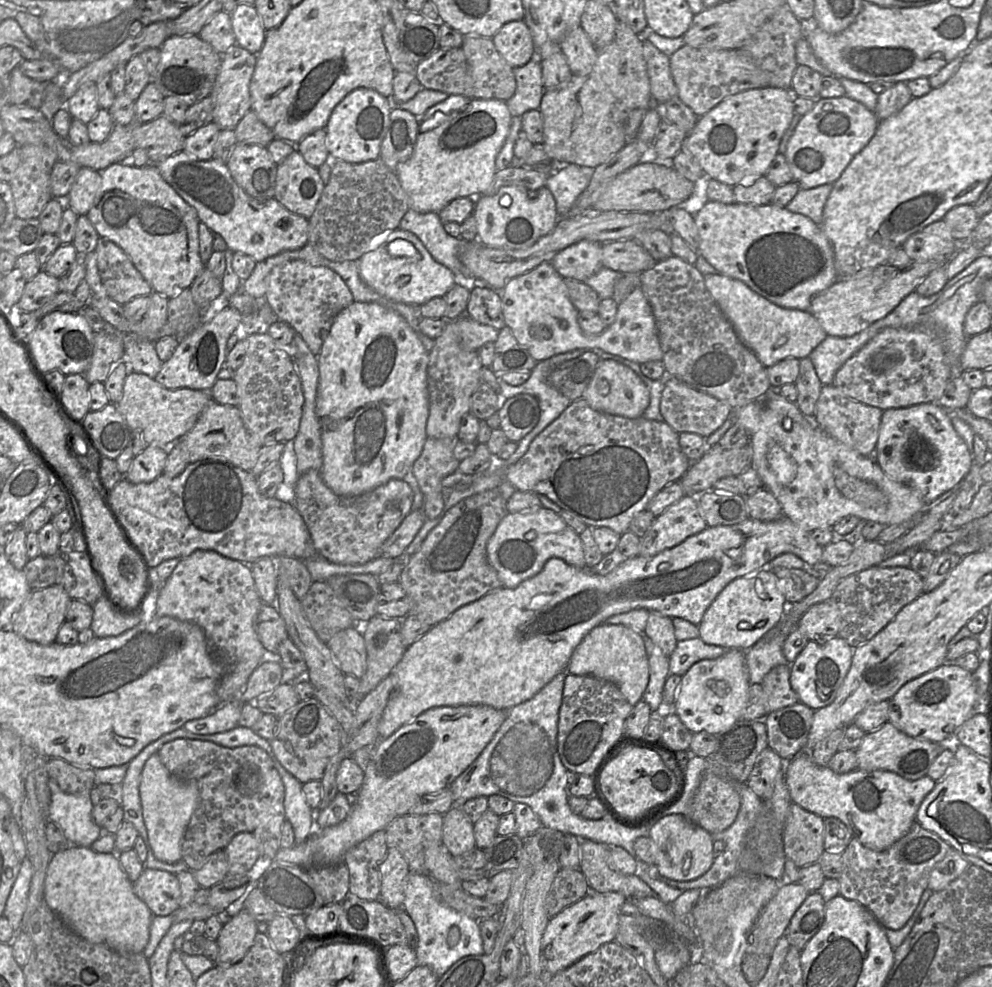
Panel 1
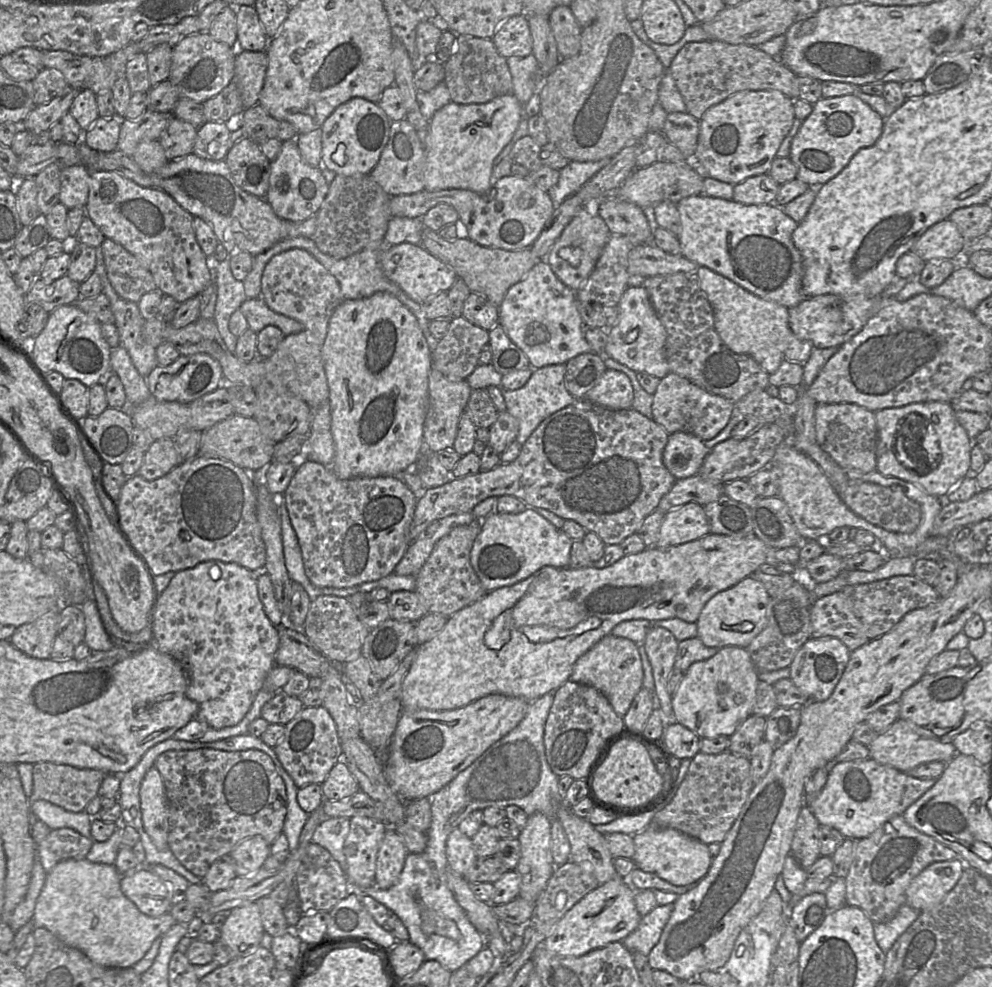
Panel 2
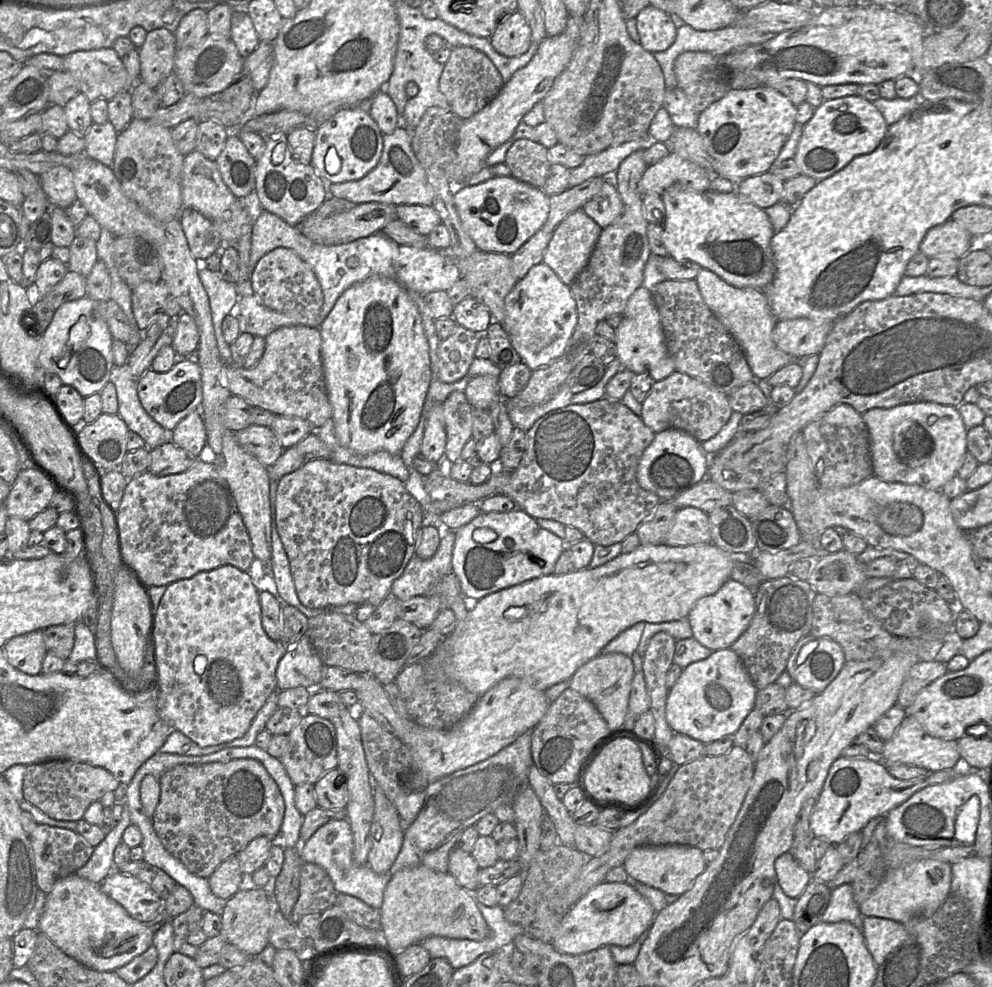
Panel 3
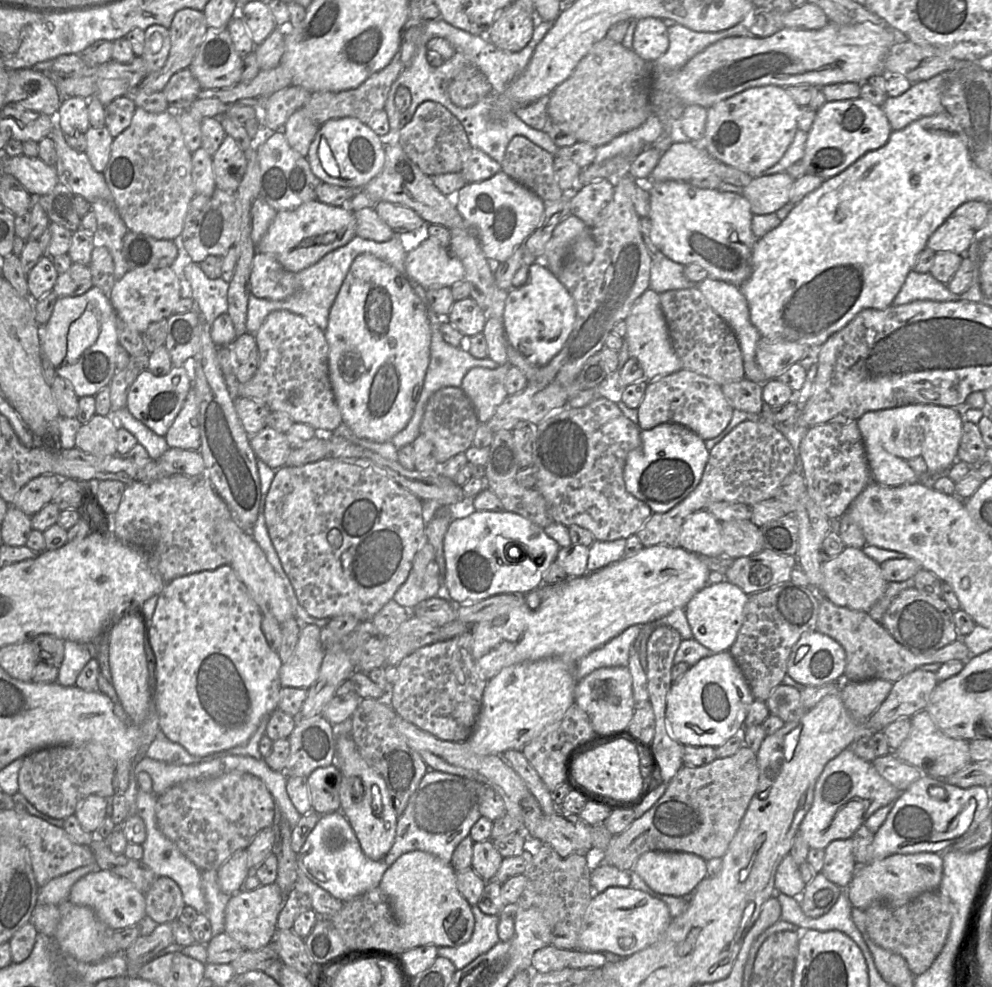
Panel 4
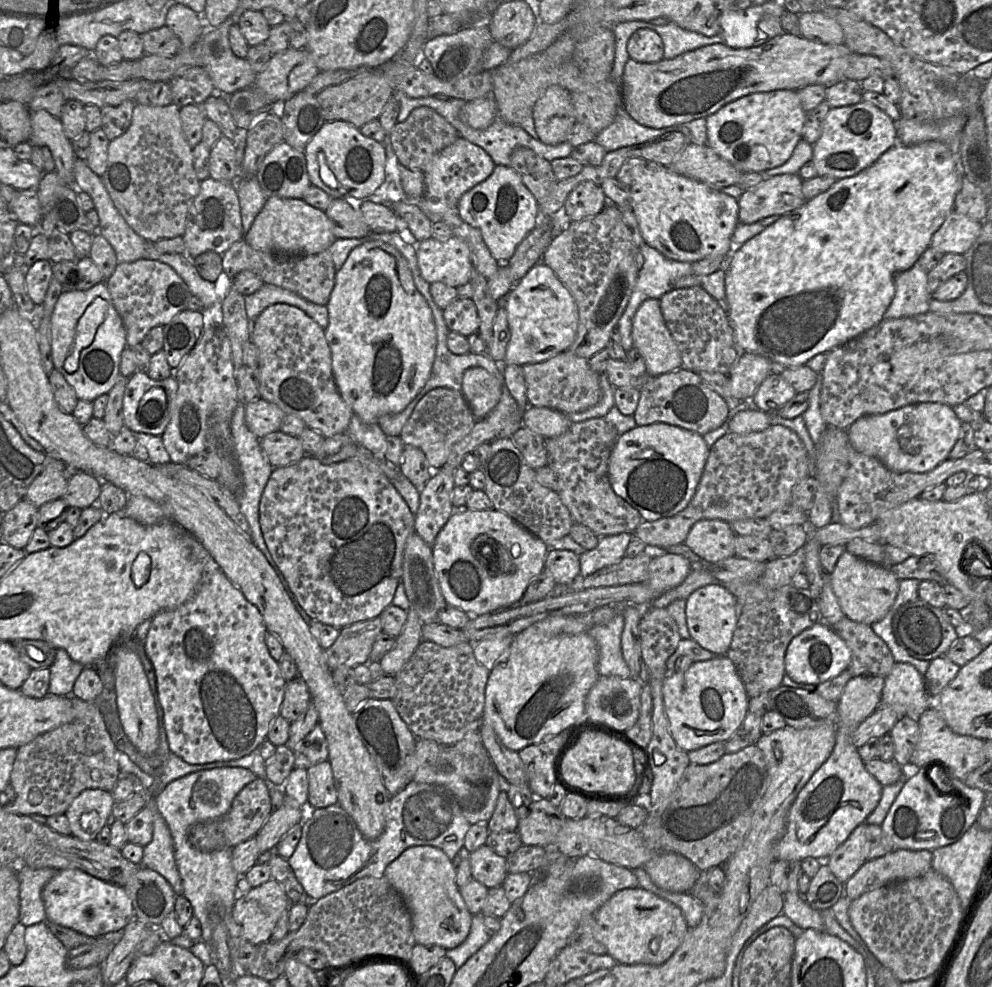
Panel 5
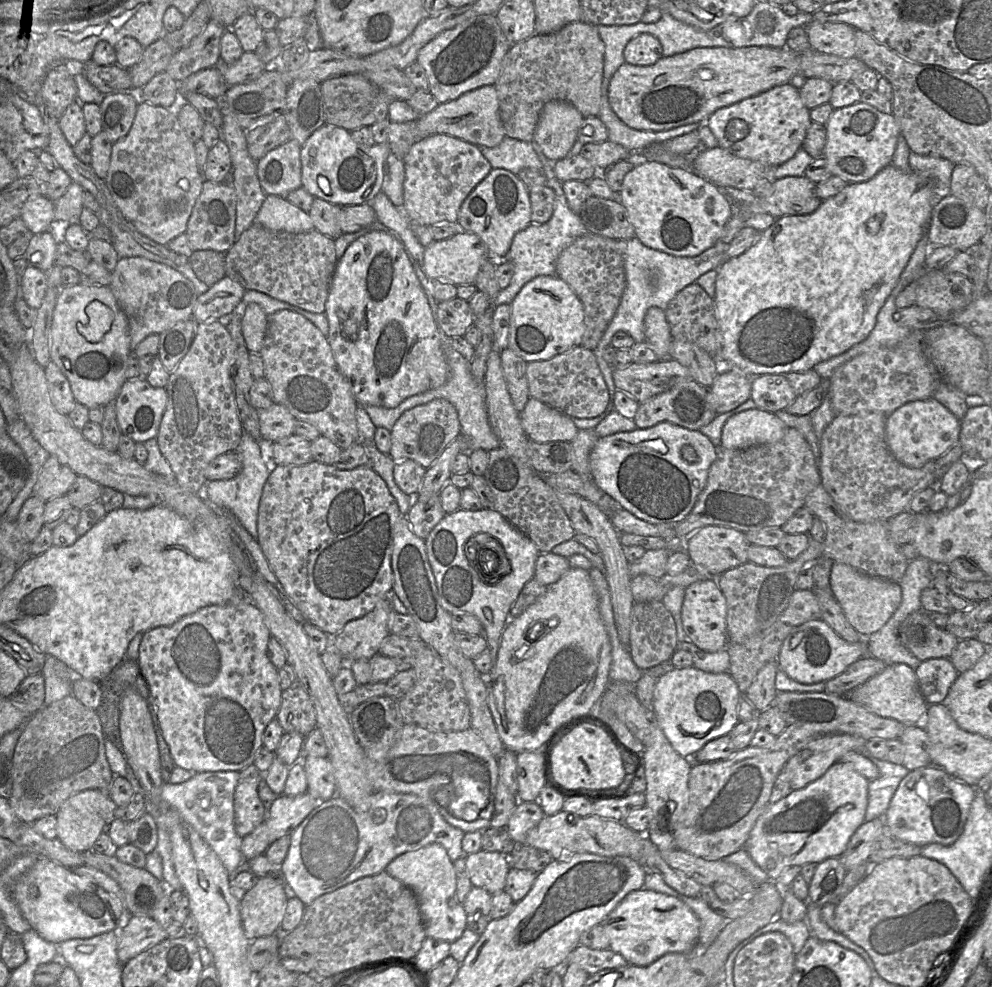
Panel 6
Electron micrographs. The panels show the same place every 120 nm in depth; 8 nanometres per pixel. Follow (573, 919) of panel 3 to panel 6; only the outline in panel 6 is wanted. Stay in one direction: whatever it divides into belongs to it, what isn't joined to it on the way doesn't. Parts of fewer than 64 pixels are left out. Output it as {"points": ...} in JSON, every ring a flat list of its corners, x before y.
{"points":[[646,888,630,892,602,925,609,938,609,949,635,966,649,966,668,953,691,952,700,933,700,920,684,902]]}

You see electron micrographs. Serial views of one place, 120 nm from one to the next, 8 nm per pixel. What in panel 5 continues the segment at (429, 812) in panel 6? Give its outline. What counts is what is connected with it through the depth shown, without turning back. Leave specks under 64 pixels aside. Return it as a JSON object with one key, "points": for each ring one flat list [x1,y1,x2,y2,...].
{"points":[[412,781,391,797,384,831,375,840,366,839,339,804,310,809,302,822,299,843,287,860,305,892,317,901,360,878,383,877,387,866,412,846,437,847,453,861,464,846,470,826,457,802,443,787]]}

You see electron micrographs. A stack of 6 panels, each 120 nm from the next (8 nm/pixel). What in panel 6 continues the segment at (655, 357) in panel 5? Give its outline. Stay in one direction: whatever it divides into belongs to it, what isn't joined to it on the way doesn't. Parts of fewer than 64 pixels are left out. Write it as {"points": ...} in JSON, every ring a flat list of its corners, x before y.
{"points":[[650,307,644,317,645,342,651,347,659,360,670,358,671,332,664,310]]}

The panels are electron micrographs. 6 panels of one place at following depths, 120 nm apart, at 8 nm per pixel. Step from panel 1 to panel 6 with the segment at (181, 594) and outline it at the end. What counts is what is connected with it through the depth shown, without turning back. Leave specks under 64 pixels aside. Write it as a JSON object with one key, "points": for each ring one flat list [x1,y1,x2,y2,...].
{"points":[[246,597,235,598,223,605,210,605,187,615,171,626,159,626,146,631,140,644,138,666,141,675,149,687,148,704,156,705,159,725,165,741,167,742,176,766,196,773,209,771,236,771,254,764,257,753,263,747,263,735,267,725,277,719,277,713,282,703,282,689,276,667,267,655,270,631,264,622,262,612]]}

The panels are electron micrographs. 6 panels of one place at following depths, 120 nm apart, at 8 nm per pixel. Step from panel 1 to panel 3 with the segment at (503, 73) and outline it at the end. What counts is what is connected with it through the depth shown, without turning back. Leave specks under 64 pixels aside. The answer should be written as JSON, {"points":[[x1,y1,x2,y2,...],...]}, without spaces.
{"points":[[469,46,451,48,451,55,439,80,439,89,450,103,451,111,467,119,483,109,499,93,505,82,485,53]]}

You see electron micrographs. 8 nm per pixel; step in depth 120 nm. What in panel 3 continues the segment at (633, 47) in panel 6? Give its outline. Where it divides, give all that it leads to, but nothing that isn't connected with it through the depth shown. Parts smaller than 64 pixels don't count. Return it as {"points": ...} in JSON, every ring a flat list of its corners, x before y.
{"points":[[650,4,640,11,636,22,639,44,650,53,667,50,676,39,677,28,671,16]]}

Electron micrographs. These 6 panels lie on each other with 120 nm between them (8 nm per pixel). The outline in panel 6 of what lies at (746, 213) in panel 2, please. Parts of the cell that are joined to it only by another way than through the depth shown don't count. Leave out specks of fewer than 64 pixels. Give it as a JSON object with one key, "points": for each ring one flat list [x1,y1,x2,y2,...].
{"points":[[641,158,635,161,636,164,625,175,617,194,617,199,627,210,635,237,647,247,679,257,697,256,714,246,732,217,732,203,724,192,691,168,671,167]]}

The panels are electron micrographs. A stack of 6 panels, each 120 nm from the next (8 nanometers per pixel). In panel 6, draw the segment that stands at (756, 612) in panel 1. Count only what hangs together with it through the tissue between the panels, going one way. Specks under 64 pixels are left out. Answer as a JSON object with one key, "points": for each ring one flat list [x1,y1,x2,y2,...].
{"points":[[716,579,694,582,685,588,681,609,683,629,689,641,706,652,716,652,726,648,727,635,727,603]]}

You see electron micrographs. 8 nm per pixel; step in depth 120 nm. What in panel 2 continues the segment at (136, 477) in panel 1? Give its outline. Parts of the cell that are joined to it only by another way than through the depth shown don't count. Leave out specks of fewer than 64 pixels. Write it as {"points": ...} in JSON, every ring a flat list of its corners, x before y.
{"points":[[173,439,154,440,144,453,138,475,148,481,163,477,178,466,178,454]]}

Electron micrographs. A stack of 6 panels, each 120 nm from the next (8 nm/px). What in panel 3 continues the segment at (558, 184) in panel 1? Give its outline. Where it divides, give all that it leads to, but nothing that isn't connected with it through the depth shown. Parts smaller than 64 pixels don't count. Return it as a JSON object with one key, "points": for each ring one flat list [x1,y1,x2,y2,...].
{"points":[[649,133,646,137,612,146,601,152,586,156,580,166,571,169,569,188,575,187,591,177,600,176,610,179,610,176,617,175,621,163,631,153,637,150,646,150,656,141]]}

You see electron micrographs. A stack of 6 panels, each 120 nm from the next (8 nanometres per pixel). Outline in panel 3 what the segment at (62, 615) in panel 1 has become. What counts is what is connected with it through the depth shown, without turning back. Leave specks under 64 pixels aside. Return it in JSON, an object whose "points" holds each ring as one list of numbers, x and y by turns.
{"points":[[43,629,15,636,4,644,3,649,8,662,19,671,28,675,41,673,47,653]]}

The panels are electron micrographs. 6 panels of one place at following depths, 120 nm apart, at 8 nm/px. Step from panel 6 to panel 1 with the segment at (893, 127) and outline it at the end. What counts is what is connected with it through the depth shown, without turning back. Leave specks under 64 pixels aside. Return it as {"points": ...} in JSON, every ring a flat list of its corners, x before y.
{"points":[[847,96,817,100,813,109,800,118,784,154,793,174,793,181,798,184,800,190,815,188,823,184,834,184,855,155,863,150,872,139,879,122,874,112]]}

